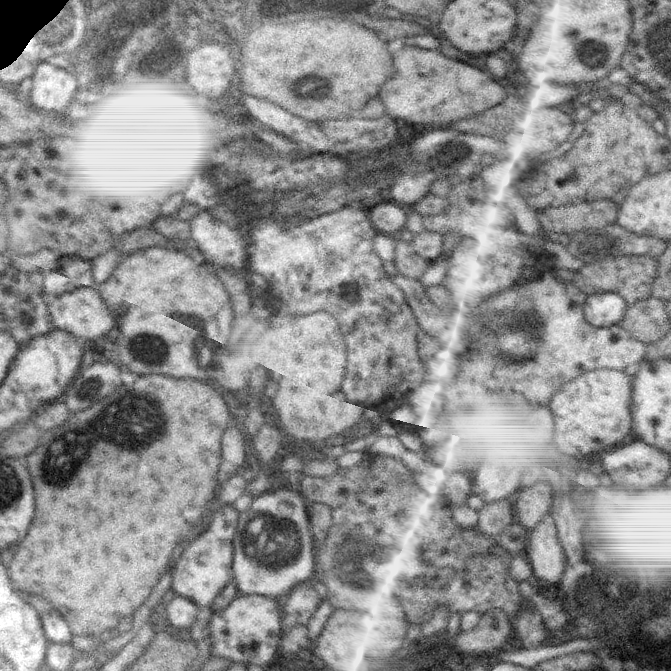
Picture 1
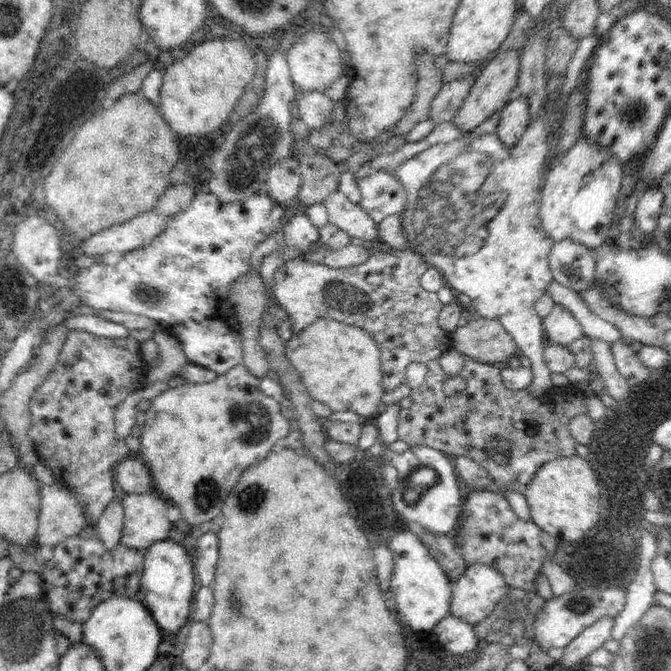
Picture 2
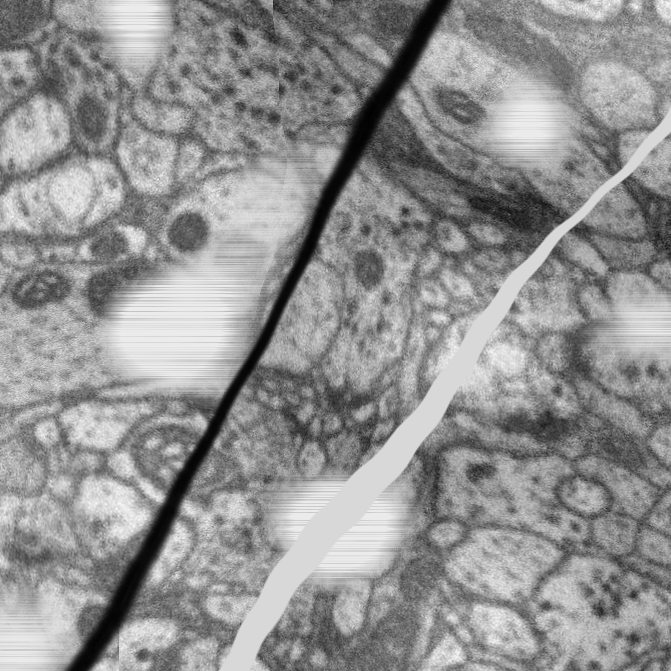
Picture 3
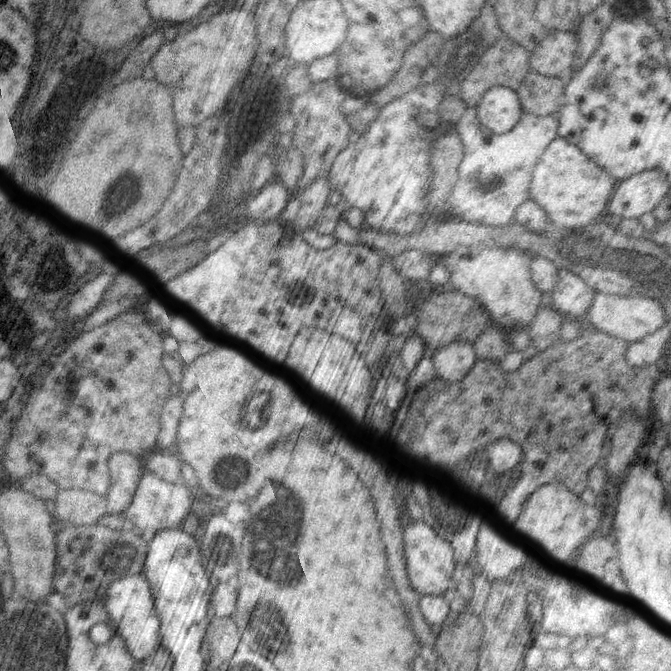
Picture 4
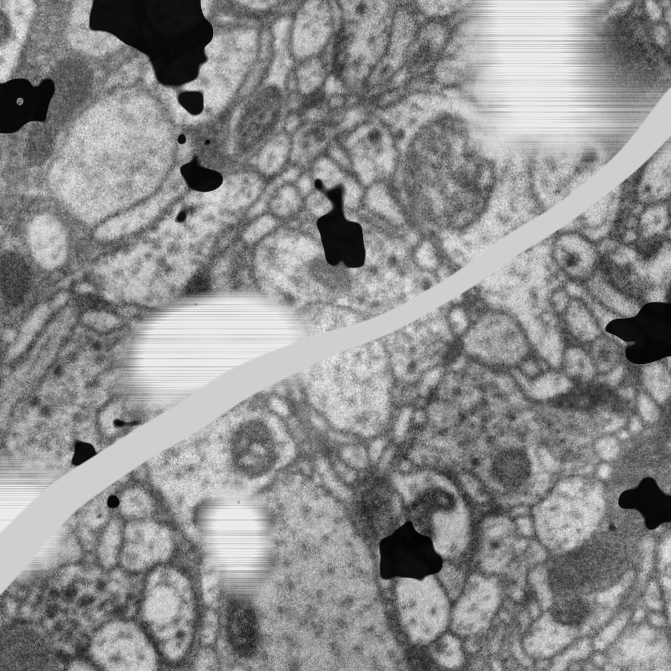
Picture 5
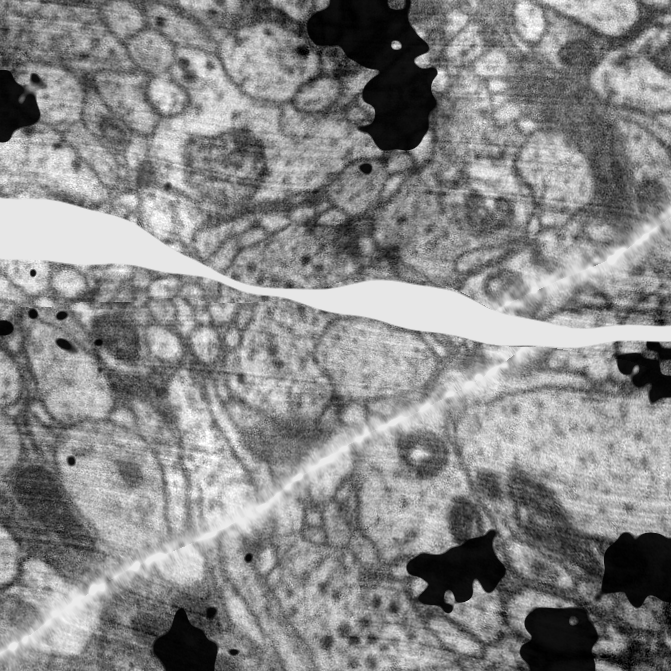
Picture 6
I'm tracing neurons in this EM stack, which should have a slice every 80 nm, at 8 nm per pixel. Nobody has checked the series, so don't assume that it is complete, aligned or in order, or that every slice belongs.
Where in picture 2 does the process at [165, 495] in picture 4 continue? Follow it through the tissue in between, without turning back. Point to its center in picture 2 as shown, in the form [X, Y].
[146, 521]

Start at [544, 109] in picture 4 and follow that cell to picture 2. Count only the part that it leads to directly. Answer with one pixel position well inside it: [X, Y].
[561, 49]

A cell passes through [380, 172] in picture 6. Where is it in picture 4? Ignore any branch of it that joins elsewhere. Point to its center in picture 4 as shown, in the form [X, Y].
[444, 318]

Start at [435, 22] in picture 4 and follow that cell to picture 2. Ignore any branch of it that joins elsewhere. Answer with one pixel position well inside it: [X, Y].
[486, 18]

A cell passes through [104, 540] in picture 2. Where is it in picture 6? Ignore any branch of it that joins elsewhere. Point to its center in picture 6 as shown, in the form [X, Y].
[458, 640]

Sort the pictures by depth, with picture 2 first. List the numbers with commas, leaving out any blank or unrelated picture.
2, 5, 6, 1, 3, 4

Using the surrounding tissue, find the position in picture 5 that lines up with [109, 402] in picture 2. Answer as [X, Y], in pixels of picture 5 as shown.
[94, 405]

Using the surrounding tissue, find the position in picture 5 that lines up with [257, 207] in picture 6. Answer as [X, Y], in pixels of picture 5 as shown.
[433, 232]

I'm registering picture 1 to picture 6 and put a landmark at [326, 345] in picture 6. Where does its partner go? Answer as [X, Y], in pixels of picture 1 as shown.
[329, 328]

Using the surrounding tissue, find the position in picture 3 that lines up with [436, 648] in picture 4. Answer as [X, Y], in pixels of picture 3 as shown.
[10, 431]

